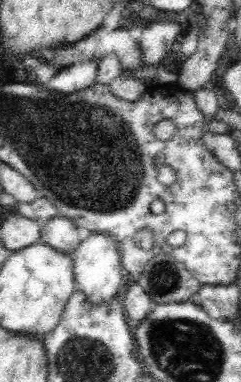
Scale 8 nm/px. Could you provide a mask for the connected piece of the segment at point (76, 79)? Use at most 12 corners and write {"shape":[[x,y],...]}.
{"shape":[[73,64],[43,90],[73,95],[95,83],[98,64]]}

